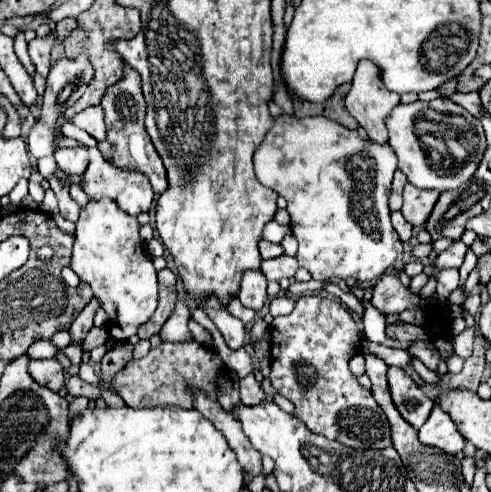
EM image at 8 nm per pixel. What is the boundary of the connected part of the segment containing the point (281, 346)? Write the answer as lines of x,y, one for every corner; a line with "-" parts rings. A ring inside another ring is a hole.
302,295
296,301
296,307
286,317
274,317
270,325
270,381
274,389
294,403
294,417
306,423
314,433
320,433
328,439
340,441
352,449
384,449
390,443
390,425
384,411
376,405
372,393
364,389
350,373
348,361
360,351
358,327
348,309
338,301
322,295

